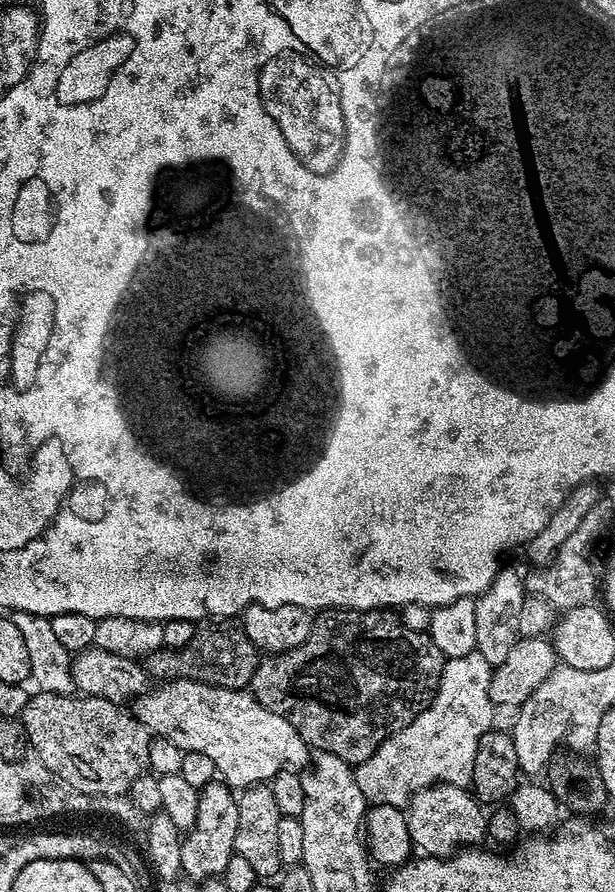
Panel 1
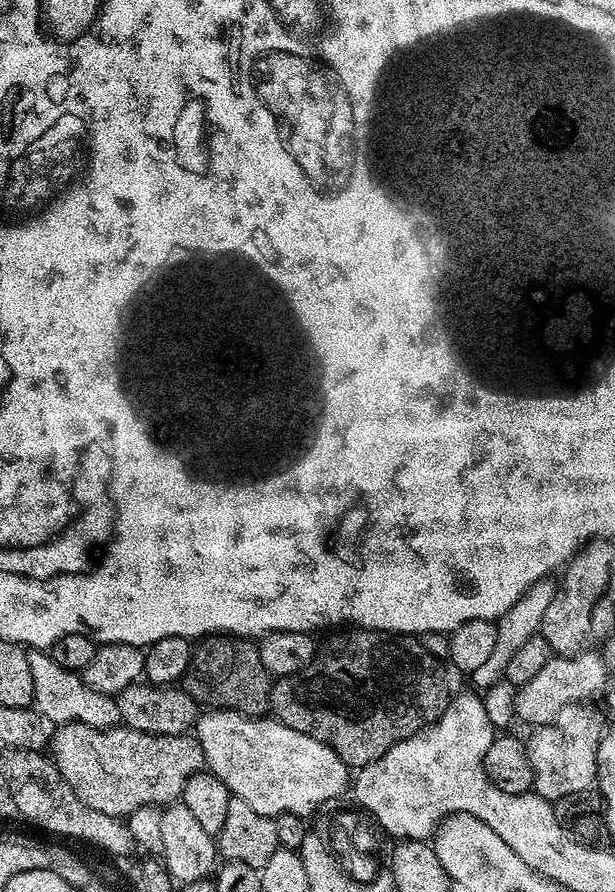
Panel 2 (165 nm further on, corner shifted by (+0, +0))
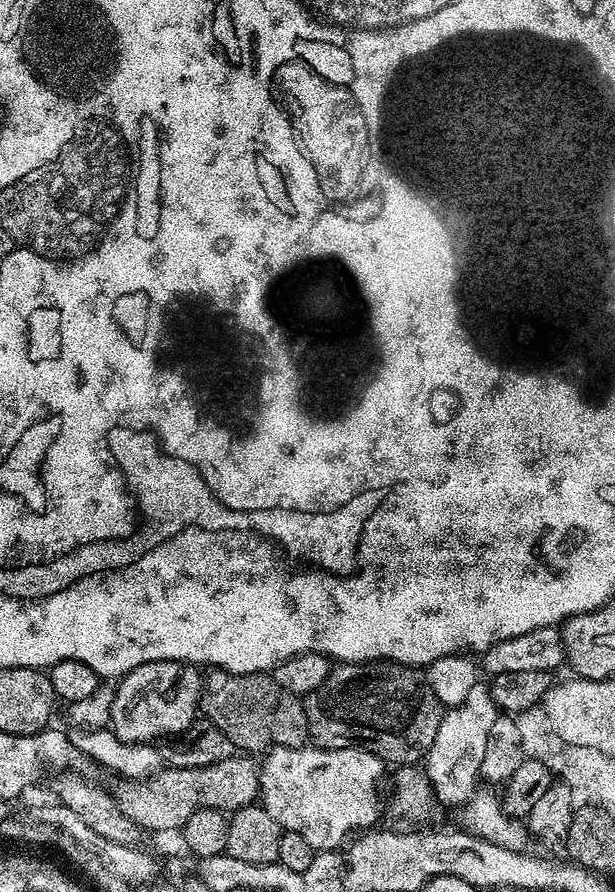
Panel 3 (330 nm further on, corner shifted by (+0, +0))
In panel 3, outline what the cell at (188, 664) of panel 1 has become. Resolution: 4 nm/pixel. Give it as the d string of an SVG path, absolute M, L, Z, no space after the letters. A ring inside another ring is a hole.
M209 671L202 680L200 707L203 715L208 715L207 723L211 727L222 730L233 746L248 754L264 754L269 748L303 748L310 740L303 699L293 696L290 690L282 690L282 686L278 686L278 682L268 674L243 676L233 672Z

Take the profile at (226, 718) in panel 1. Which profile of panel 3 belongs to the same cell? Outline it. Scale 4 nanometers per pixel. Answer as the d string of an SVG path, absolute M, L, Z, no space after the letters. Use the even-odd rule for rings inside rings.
M269 748L263 760L259 765L262 807L281 830L302 834L316 853L337 851L353 834L371 829L380 816L380 779L386 765L366 750Z

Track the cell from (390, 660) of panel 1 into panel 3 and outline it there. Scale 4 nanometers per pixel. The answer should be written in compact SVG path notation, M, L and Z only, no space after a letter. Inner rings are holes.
M377 660L371 664L345 664L337 663L331 669L326 678L326 682L322 682L322 686L318 686L318 690L314 690L309 696L303 697L304 709L306 710L306 722L308 723L308 734L311 743L318 748L361 748L370 754L374 754L378 759L384 761L385 765L392 766L416 766L427 756L430 746L434 746L434 738L438 735L438 726L442 726L442 718L446 711L443 704L438 702L438 698L434 694L434 690L430 690L428 685L428 677L419 667L409 666L407 664L394 664L390 660Z

